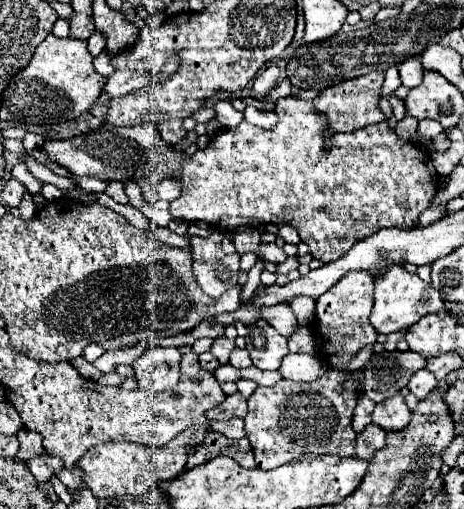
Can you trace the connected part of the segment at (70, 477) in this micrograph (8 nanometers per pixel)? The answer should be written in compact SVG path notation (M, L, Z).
M76 466L74 470L62 470L60 474L58 474L58 478L60 478L60 482L70 490L70 492L74 492L74 490L80 490L80 488L84 488L84 482L82 482L82 470Z

